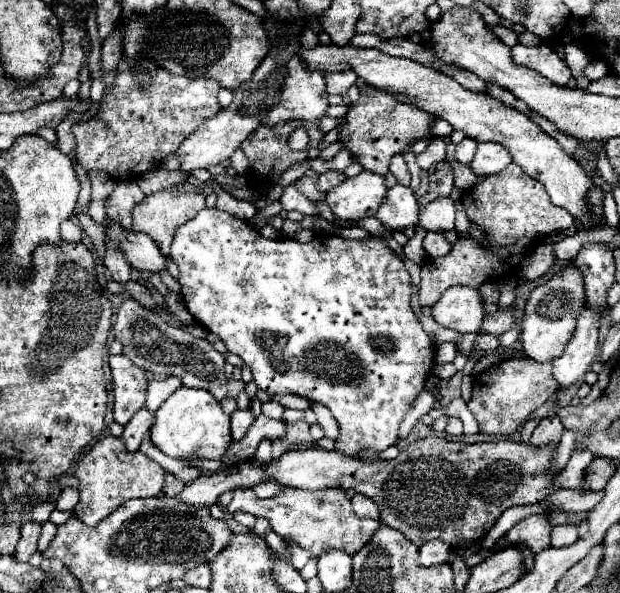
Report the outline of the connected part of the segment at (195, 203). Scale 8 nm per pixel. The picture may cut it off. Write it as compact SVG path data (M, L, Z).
M173 187L147 195L135 209L133 209L133 231L135 233L147 233L157 245L163 245L163 255L169 257L171 241L175 235L175 229L189 219L193 219L201 209L205 207L205 195L199 191L181 191L175 193Z

